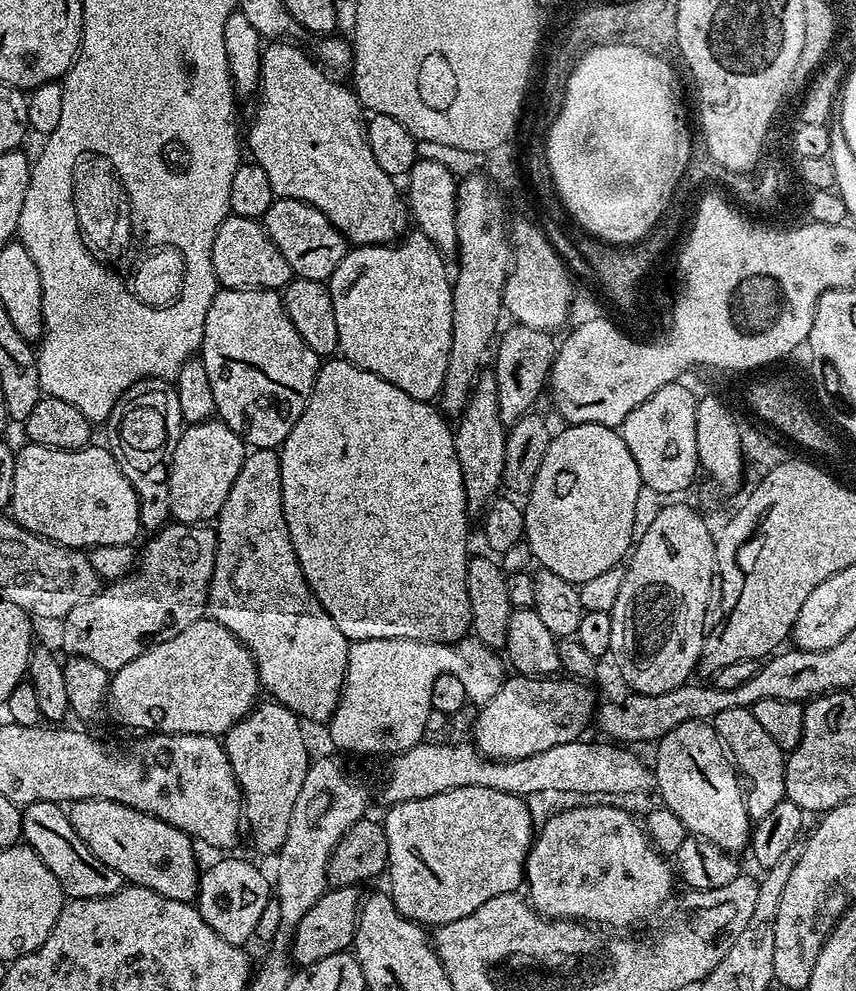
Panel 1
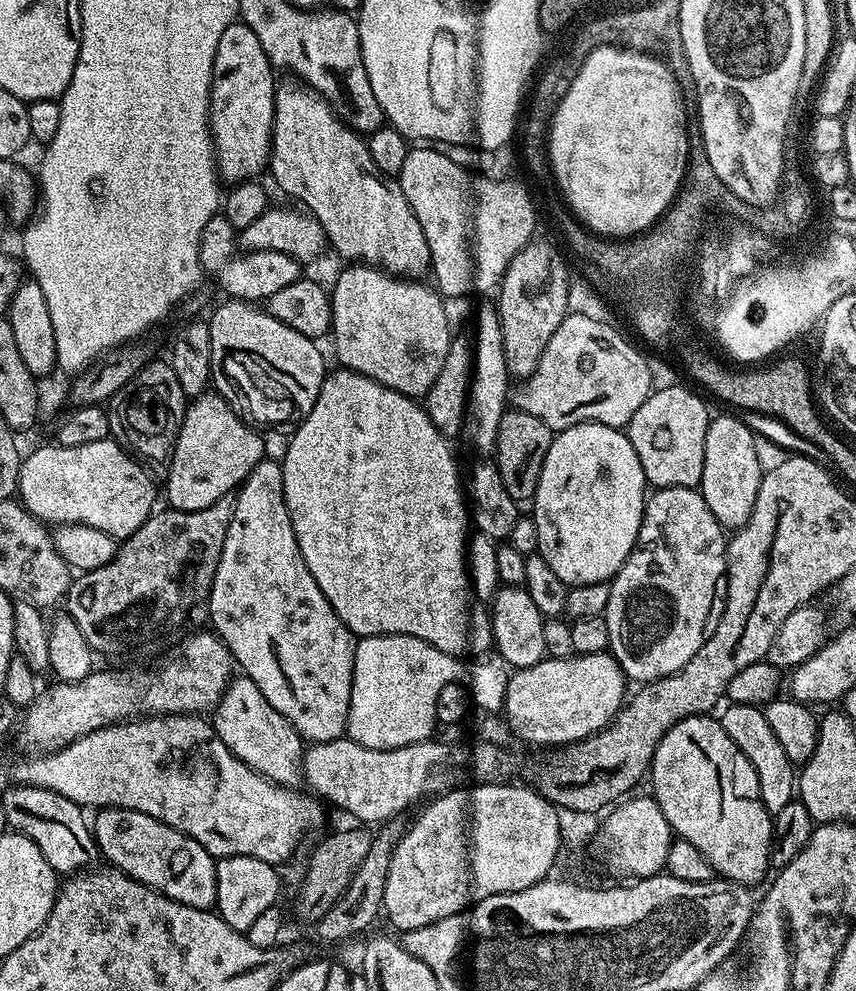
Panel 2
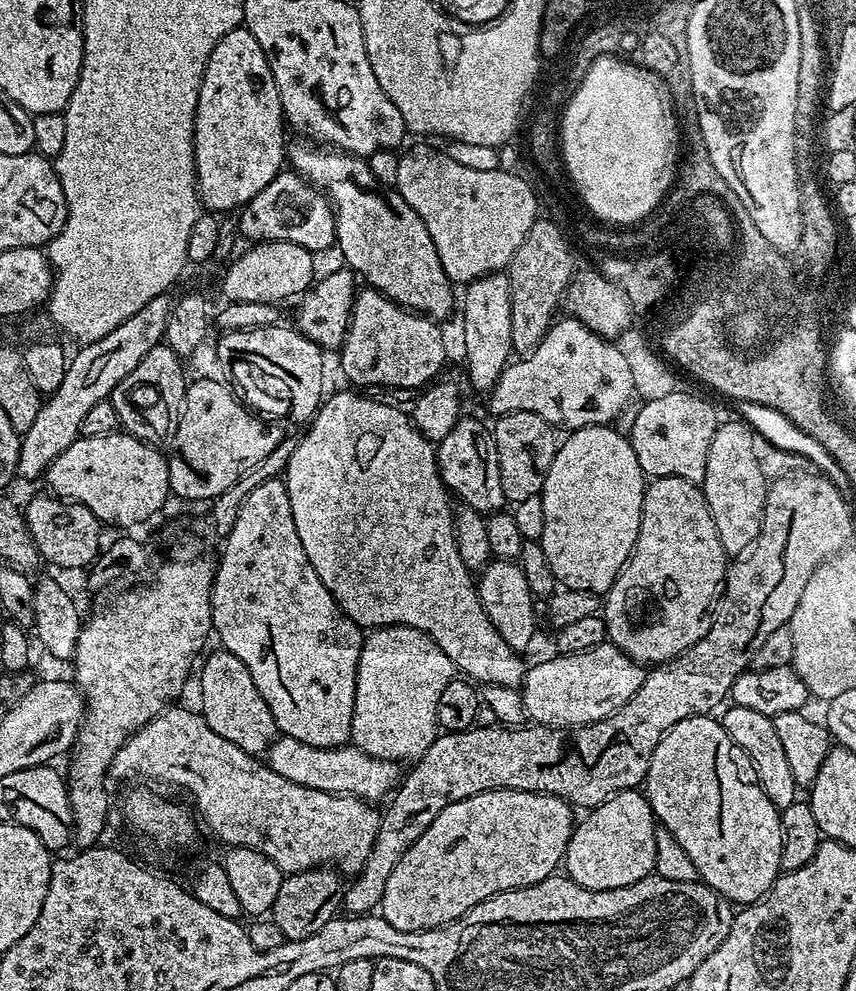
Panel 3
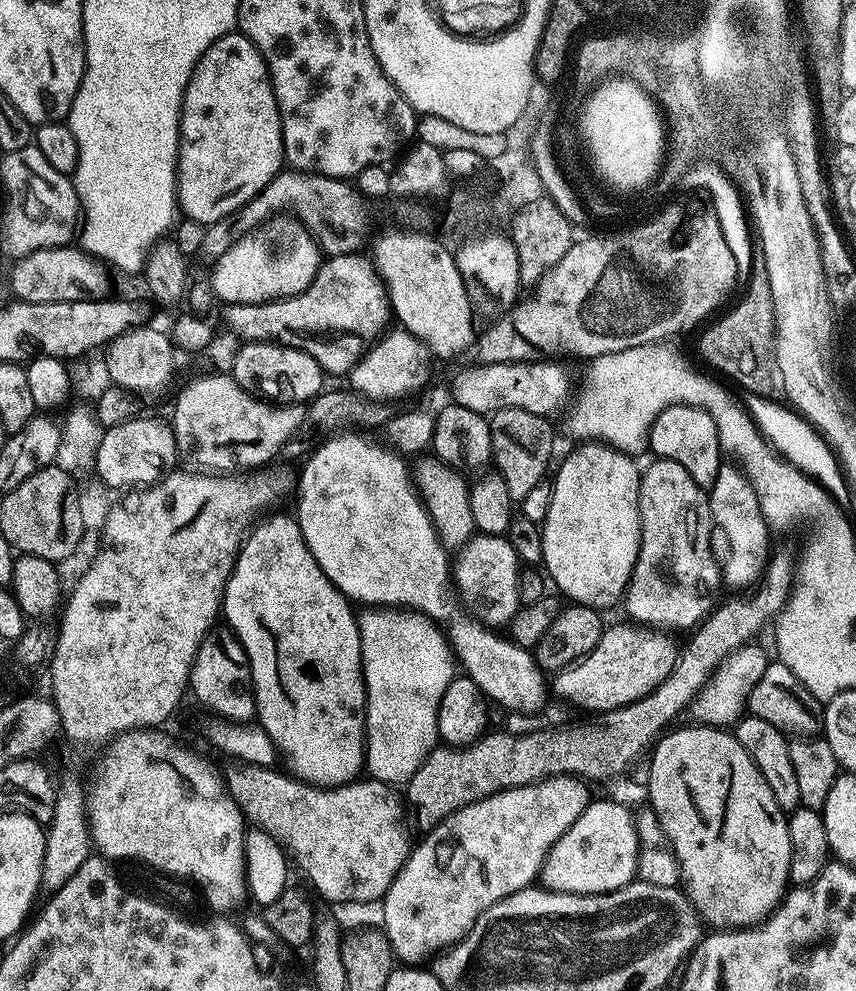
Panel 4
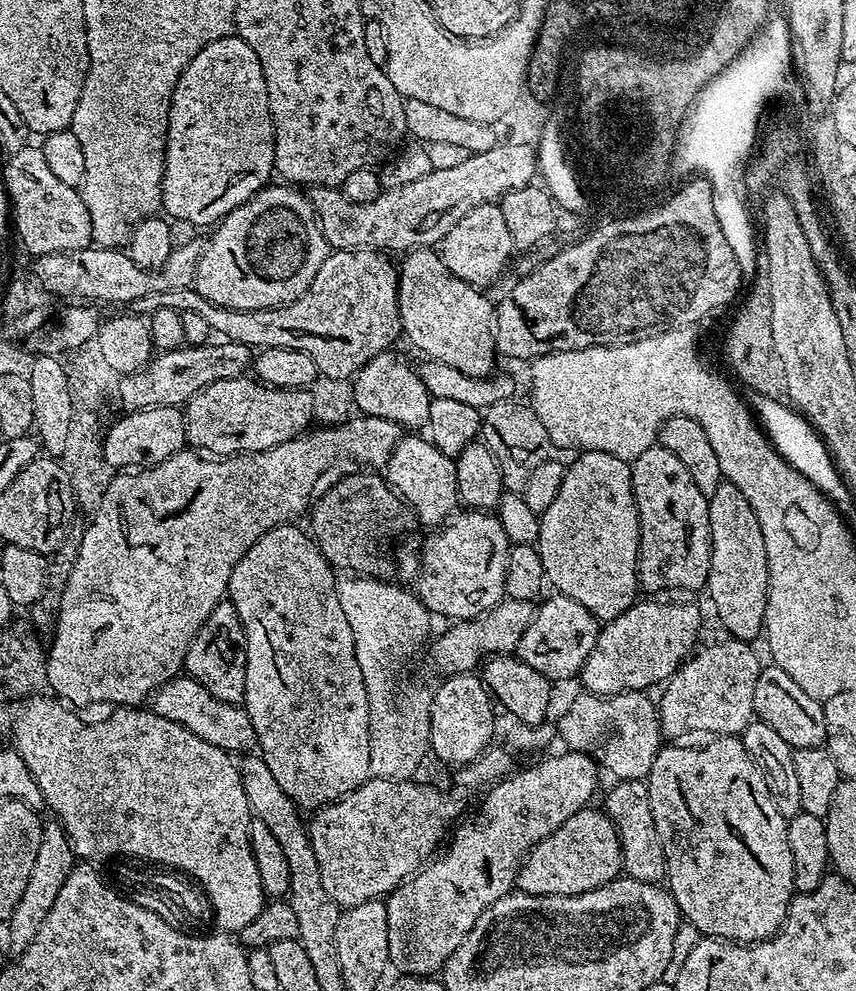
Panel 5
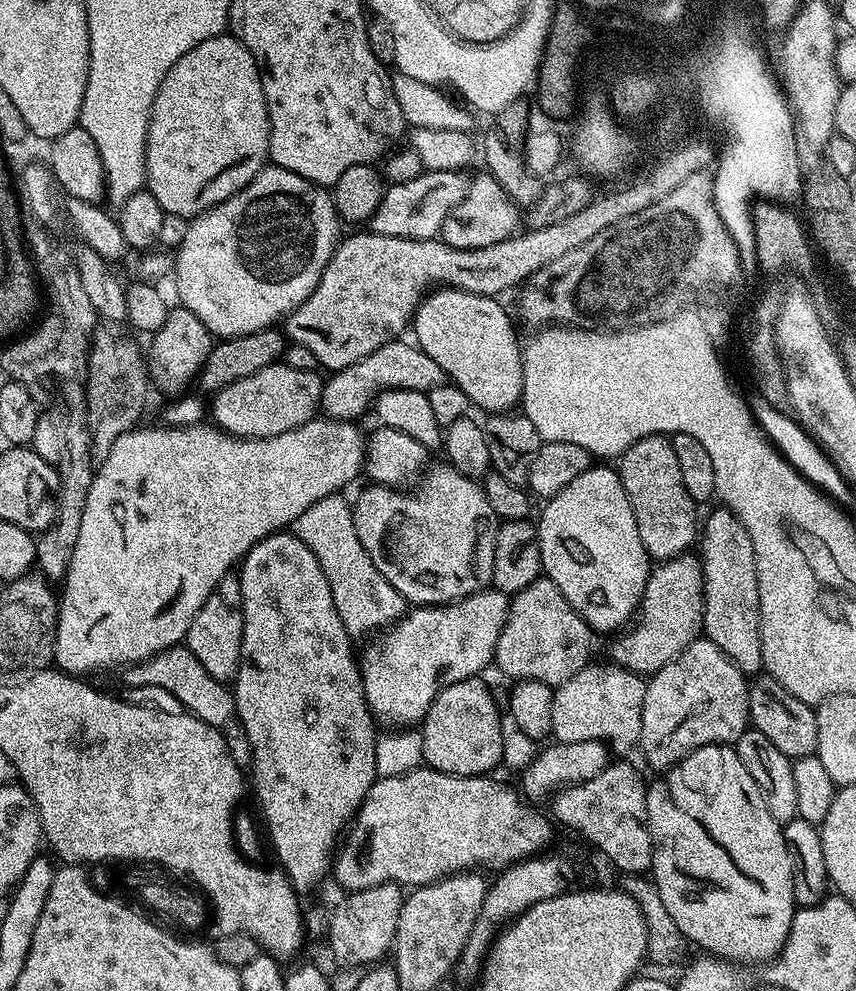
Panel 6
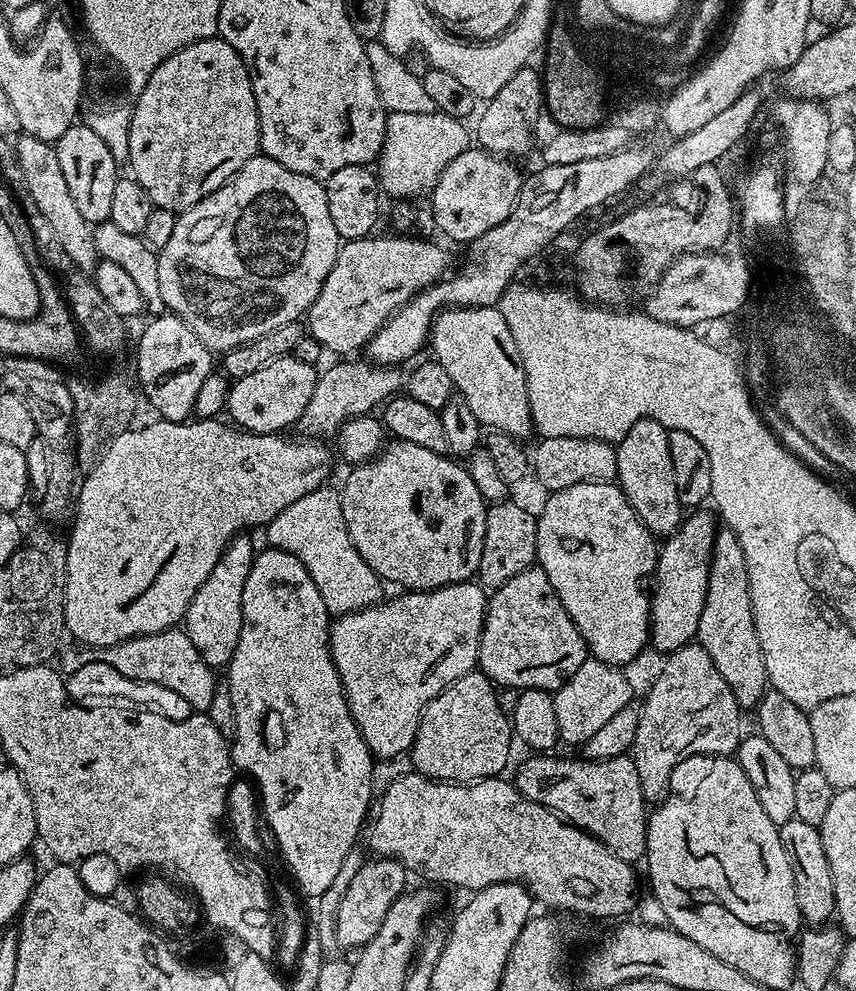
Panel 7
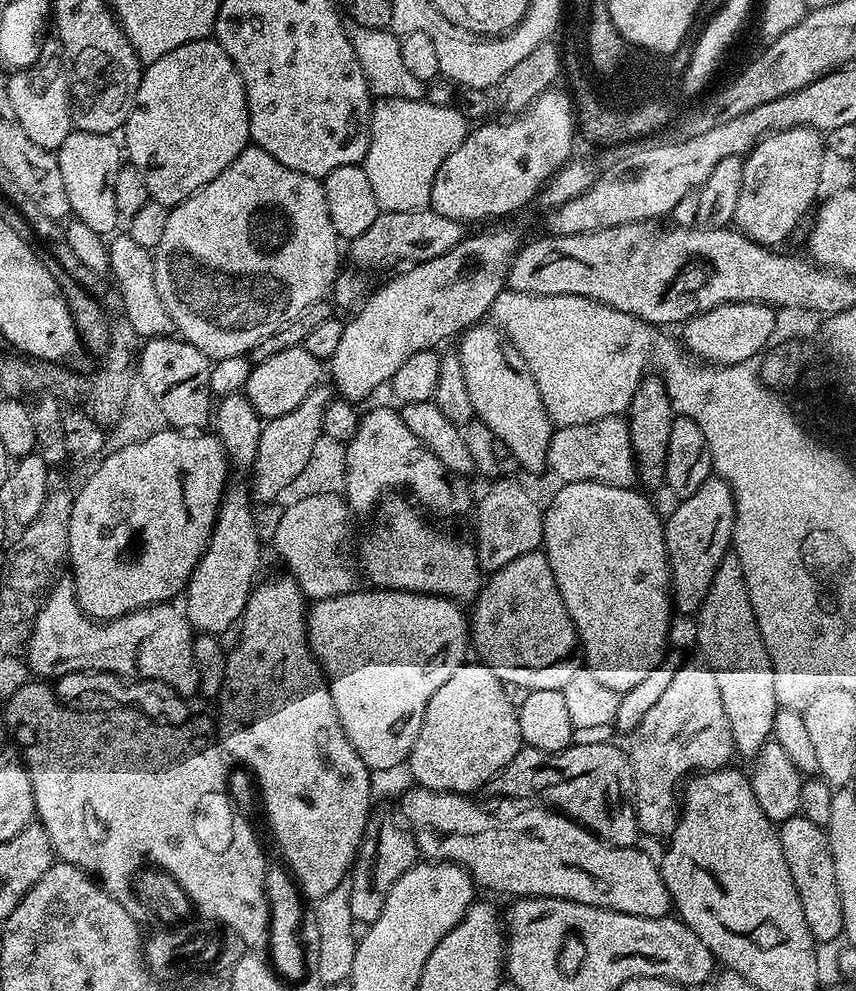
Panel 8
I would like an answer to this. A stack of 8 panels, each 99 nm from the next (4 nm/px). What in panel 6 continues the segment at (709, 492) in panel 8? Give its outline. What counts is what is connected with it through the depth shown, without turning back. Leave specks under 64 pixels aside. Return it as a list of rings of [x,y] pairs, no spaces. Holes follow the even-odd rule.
[[[699,555],[675,556],[672,560],[657,563],[649,571],[644,596],[640,600],[638,619],[615,637],[617,640],[612,644],[611,659],[621,668],[634,673],[657,672],[669,664],[691,640],[697,639],[703,627],[704,566],[700,563]]]

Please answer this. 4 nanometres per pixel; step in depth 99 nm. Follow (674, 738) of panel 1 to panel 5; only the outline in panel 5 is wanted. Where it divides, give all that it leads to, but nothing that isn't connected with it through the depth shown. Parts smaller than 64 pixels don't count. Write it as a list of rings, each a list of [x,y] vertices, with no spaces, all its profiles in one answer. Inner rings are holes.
[[[717,736],[709,739],[708,744],[701,748],[680,748],[684,746],[661,747],[653,760],[652,769],[646,779],[650,794],[650,810],[654,814],[654,826],[658,830],[660,846],[664,849],[664,857],[668,863],[666,873],[666,887],[672,893],[674,902],[680,907],[681,917],[688,920],[704,938],[723,938],[737,944],[755,944],[764,940],[771,940],[783,928],[788,919],[788,906],[794,895],[794,862],[788,841],[788,821],[782,814],[778,814],[778,806],[774,806],[774,798],[770,798],[770,790],[766,786],[766,778],[754,766],[750,754],[746,754],[743,739],[734,736]]]

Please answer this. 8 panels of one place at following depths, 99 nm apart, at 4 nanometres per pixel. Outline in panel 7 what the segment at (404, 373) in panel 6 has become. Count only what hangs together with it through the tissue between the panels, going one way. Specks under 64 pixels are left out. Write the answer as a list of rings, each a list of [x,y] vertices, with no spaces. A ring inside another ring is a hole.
[[[360,358],[341,359],[344,360],[341,364],[332,364],[325,372],[321,371],[317,375],[314,394],[310,394],[310,403],[306,410],[302,410],[302,418],[298,425],[301,437],[335,437],[336,431],[350,418],[369,415],[401,391],[402,372],[400,376],[399,367],[373,364],[364,358],[356,359]]]

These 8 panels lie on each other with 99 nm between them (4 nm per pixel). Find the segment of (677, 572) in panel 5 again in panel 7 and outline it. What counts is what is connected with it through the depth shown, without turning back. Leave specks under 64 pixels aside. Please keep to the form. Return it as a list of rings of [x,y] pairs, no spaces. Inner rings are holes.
[[[638,420],[626,430],[626,434],[615,445],[615,483],[630,502],[634,514],[648,527],[656,538],[667,538],[680,527],[686,512],[674,486],[674,462],[670,459],[669,429],[656,420]]]

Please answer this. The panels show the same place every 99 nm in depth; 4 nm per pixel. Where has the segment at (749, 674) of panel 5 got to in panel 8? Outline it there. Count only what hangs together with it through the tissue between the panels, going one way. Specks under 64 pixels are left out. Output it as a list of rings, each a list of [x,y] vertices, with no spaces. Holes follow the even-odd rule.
[[[685,663],[676,672],[669,689],[662,694],[662,698],[658,698],[658,702],[654,702],[654,706],[650,706],[650,710],[646,710],[646,718],[638,722],[635,732],[630,736],[632,748],[627,749],[627,754],[632,761],[636,822],[641,833],[647,835],[649,832],[652,836],[667,837],[676,827],[678,789],[685,778],[702,772],[717,772],[719,768],[729,767],[733,763],[730,722],[726,722],[726,709],[722,706],[722,693],[718,691],[718,678],[714,678],[711,668],[700,664]]]

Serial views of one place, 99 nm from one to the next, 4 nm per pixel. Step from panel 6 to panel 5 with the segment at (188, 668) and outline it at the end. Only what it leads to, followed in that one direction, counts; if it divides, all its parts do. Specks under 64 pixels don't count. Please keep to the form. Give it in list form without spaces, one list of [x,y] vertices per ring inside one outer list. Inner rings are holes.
[[[190,675],[175,676],[160,685],[151,697],[150,708],[162,718],[170,718],[174,722],[184,724],[186,730],[198,734],[200,738],[206,738],[206,742],[218,746],[223,752],[245,754],[251,753],[257,747],[254,726],[243,707],[214,698],[214,694],[210,694],[210,690],[202,686],[202,682]]]

